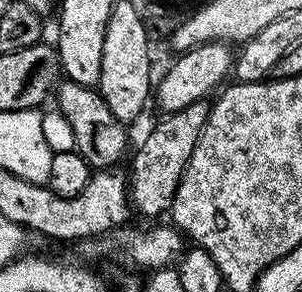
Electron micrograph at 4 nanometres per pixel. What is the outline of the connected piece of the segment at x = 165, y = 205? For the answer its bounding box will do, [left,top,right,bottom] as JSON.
[130,101,210,218]

